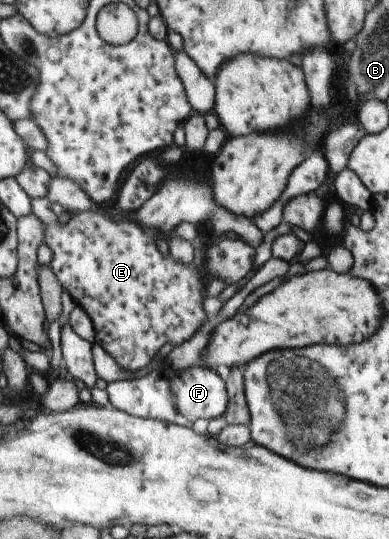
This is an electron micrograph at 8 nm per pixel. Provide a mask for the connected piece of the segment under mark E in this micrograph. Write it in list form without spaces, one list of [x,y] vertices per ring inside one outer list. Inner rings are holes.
[[[44,197],[30,202],[32,214],[44,226],[42,242],[52,252],[48,266],[60,282],[61,290],[68,292],[74,305],[80,306],[89,316],[97,343],[122,370],[142,370],[164,344],[176,347],[200,330],[208,317],[202,310],[206,282],[194,264],[180,264],[169,254],[158,252],[153,236],[144,232],[132,215],[124,219],[110,218],[110,212],[106,212],[109,205],[76,212],[66,223],[58,222],[50,205]]]

